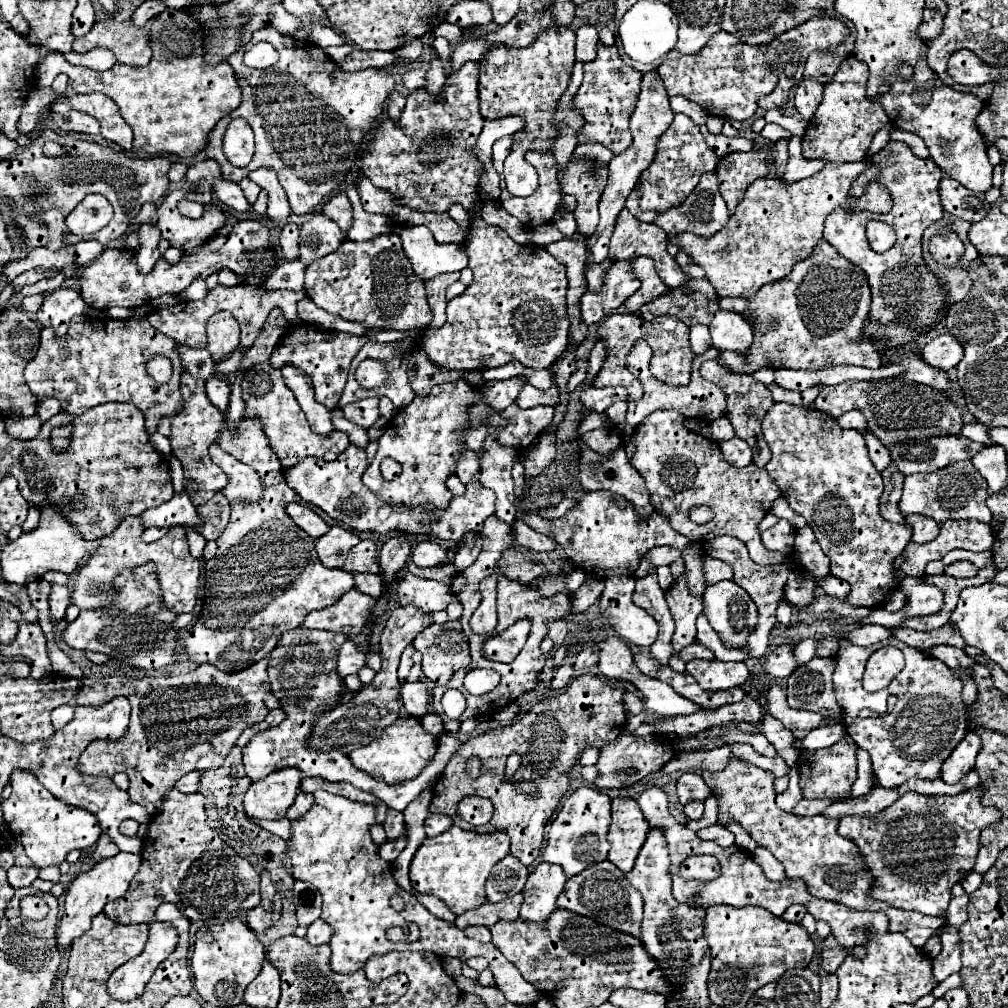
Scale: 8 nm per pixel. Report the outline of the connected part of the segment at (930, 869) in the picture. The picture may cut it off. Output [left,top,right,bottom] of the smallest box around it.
[838,787,998,919]

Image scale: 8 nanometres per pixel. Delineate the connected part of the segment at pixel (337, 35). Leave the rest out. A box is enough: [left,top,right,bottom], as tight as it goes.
[310,23,346,47]

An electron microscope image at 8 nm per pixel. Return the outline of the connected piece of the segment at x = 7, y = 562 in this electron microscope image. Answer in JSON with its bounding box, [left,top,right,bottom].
[2,505,100,585]

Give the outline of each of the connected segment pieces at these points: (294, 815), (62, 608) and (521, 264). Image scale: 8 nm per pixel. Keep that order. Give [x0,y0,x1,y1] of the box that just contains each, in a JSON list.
[[286,793,312,821],[48,585,70,621],[422,219,570,371]]

